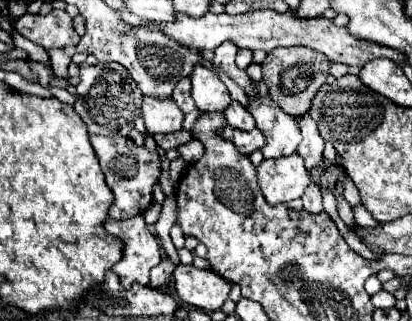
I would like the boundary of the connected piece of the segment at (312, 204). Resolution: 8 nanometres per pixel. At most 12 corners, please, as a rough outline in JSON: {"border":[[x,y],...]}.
{"border":[[309,183],[303,197],[303,209],[309,213],[323,211],[321,189]]}

